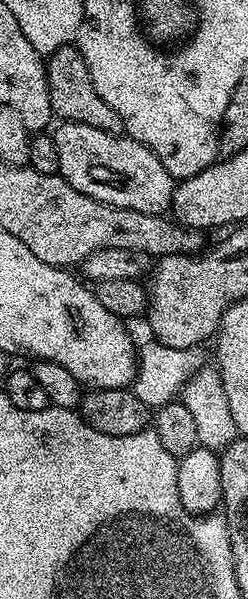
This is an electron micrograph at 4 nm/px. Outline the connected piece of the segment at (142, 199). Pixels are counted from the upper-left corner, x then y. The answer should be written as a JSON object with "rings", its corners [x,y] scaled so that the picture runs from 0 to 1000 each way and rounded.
{"rings":[[[242,202],[234,209],[218,212],[214,229],[230,240],[238,289],[310,321],[536,354],[657,357],[685,346],[714,304],[613,250],[496,224],[359,214],[359,207]]]}

